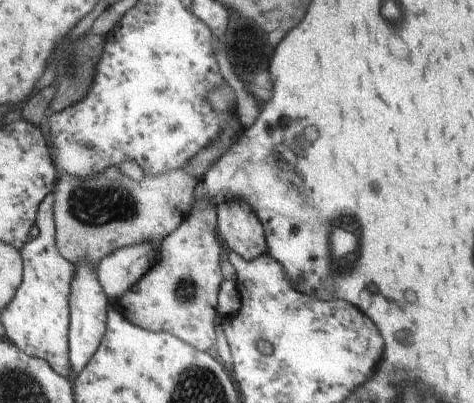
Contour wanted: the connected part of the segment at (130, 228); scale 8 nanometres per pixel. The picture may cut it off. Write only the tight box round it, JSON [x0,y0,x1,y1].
[55,169,198,269]

